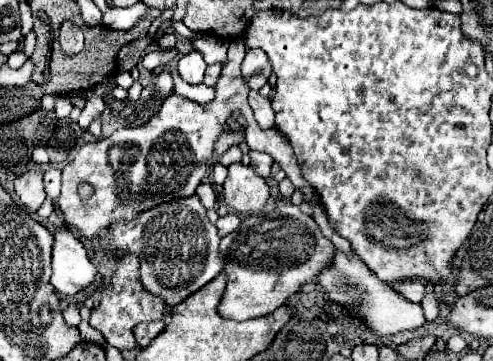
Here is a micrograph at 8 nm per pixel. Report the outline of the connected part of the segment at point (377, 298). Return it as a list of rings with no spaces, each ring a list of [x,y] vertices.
[[[335,251],[331,265],[315,277],[315,283],[327,291],[329,301],[347,305],[347,309],[351,309],[353,317],[359,317],[363,323],[367,323],[377,337],[389,337],[389,335],[413,331],[413,329],[419,329],[421,325],[425,325],[421,305],[411,303],[401,293],[397,293],[391,285],[381,283],[353,251],[351,253]]]

